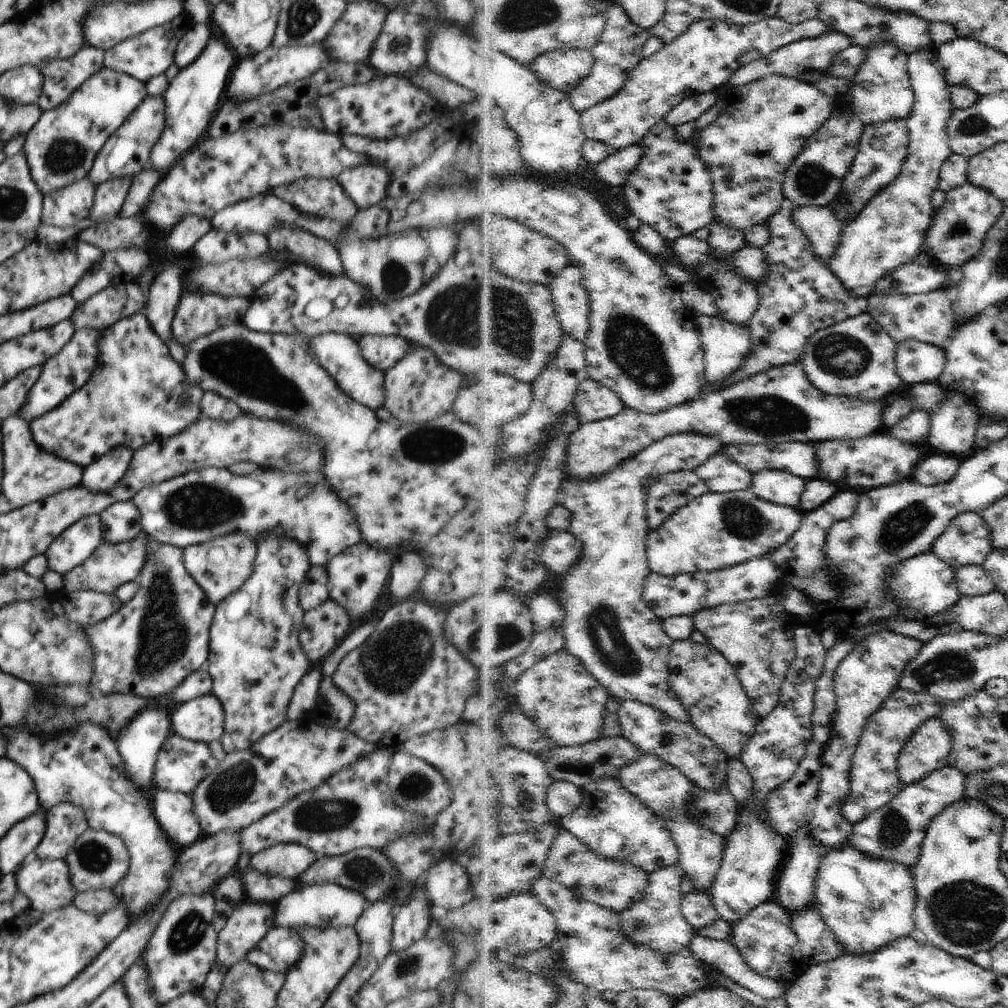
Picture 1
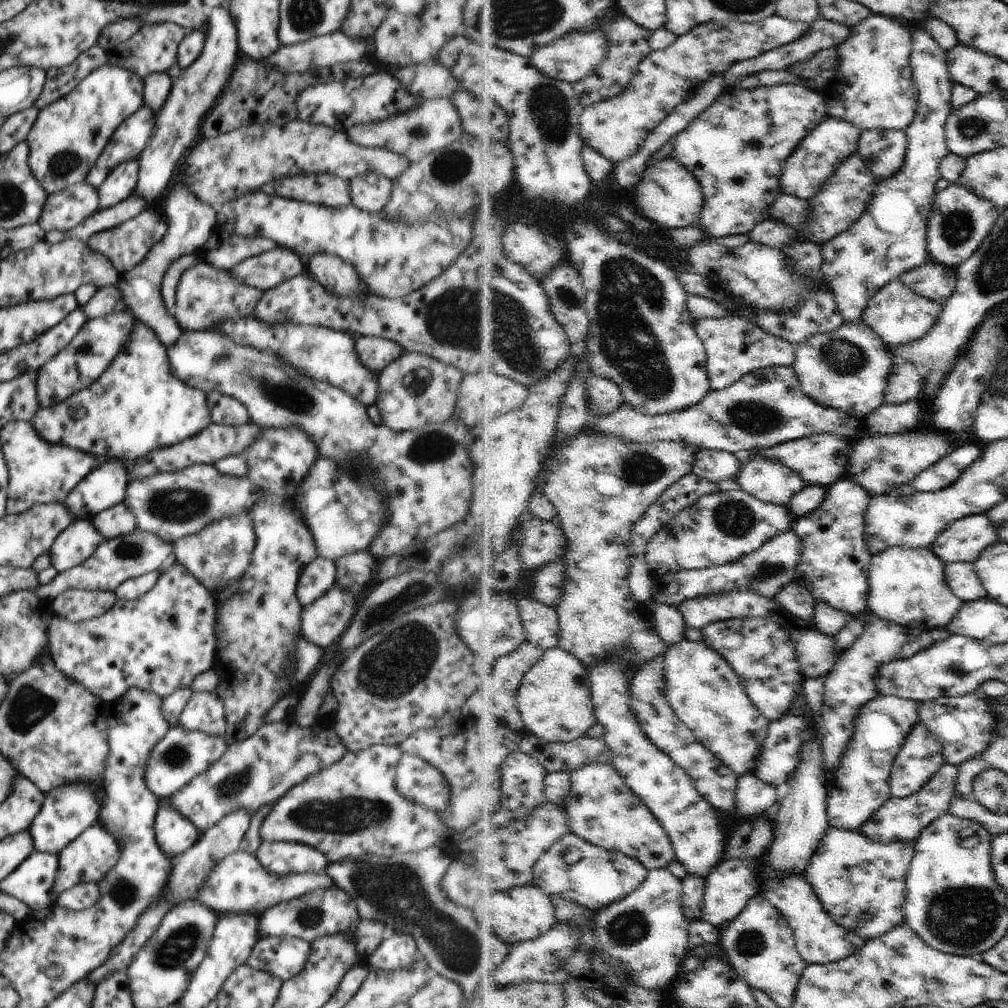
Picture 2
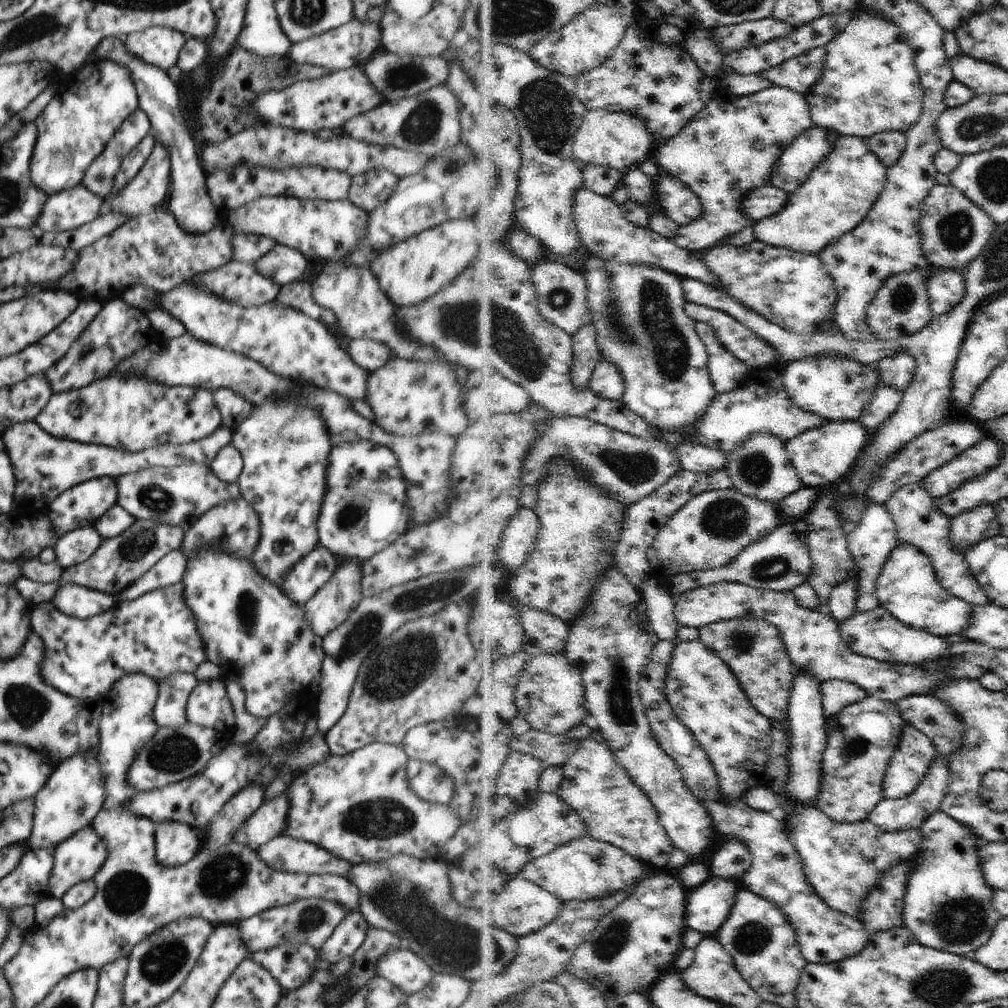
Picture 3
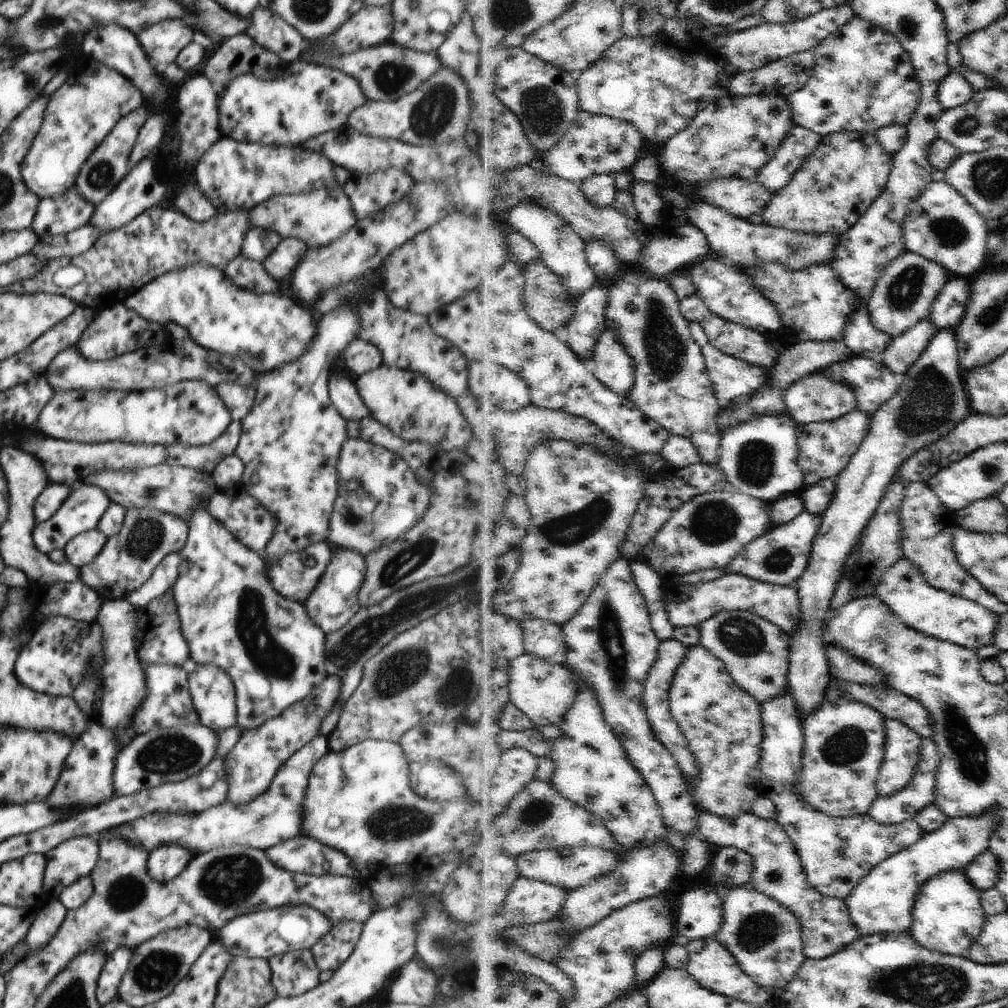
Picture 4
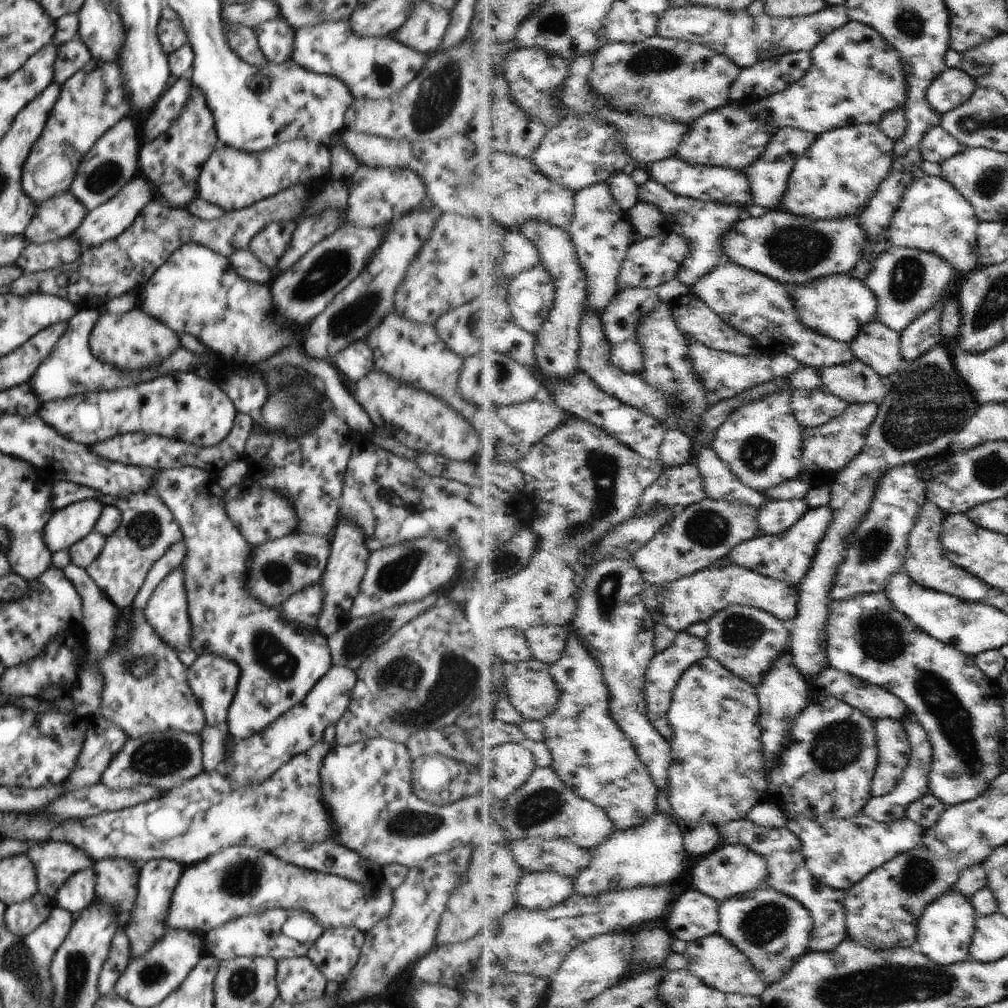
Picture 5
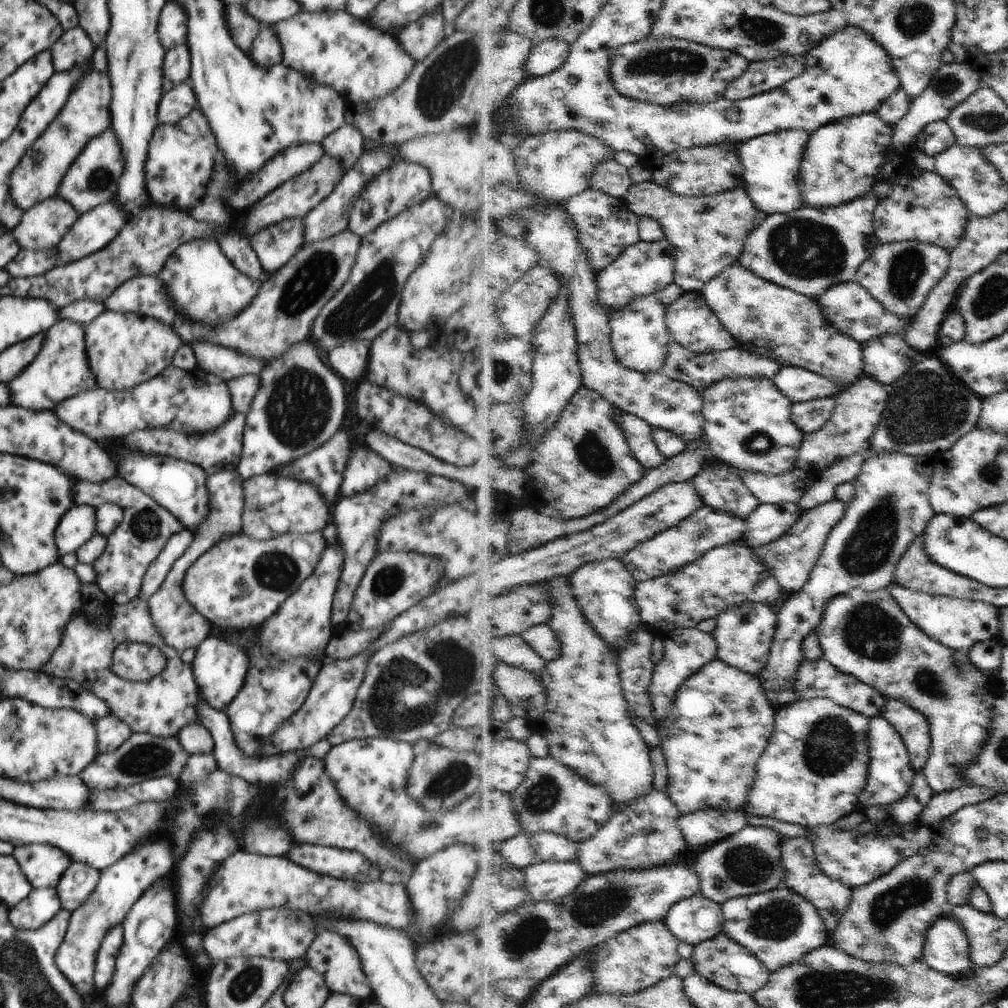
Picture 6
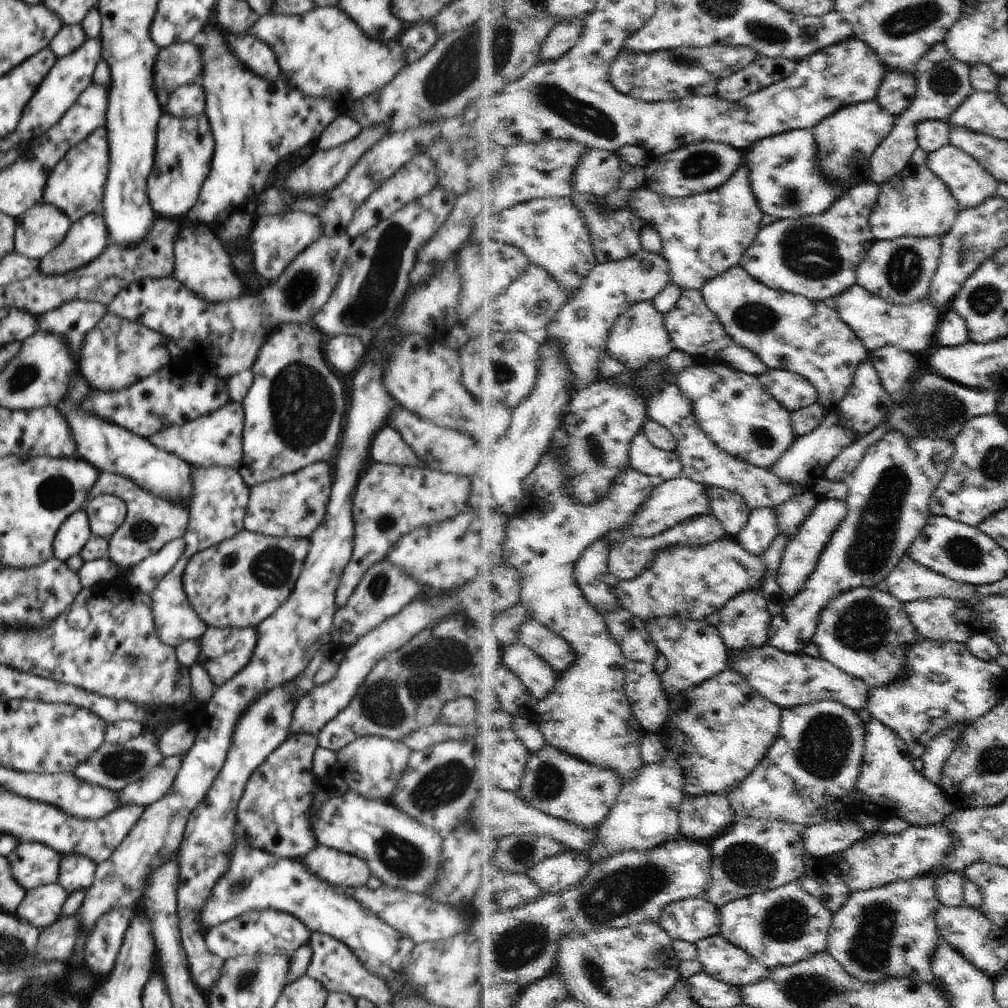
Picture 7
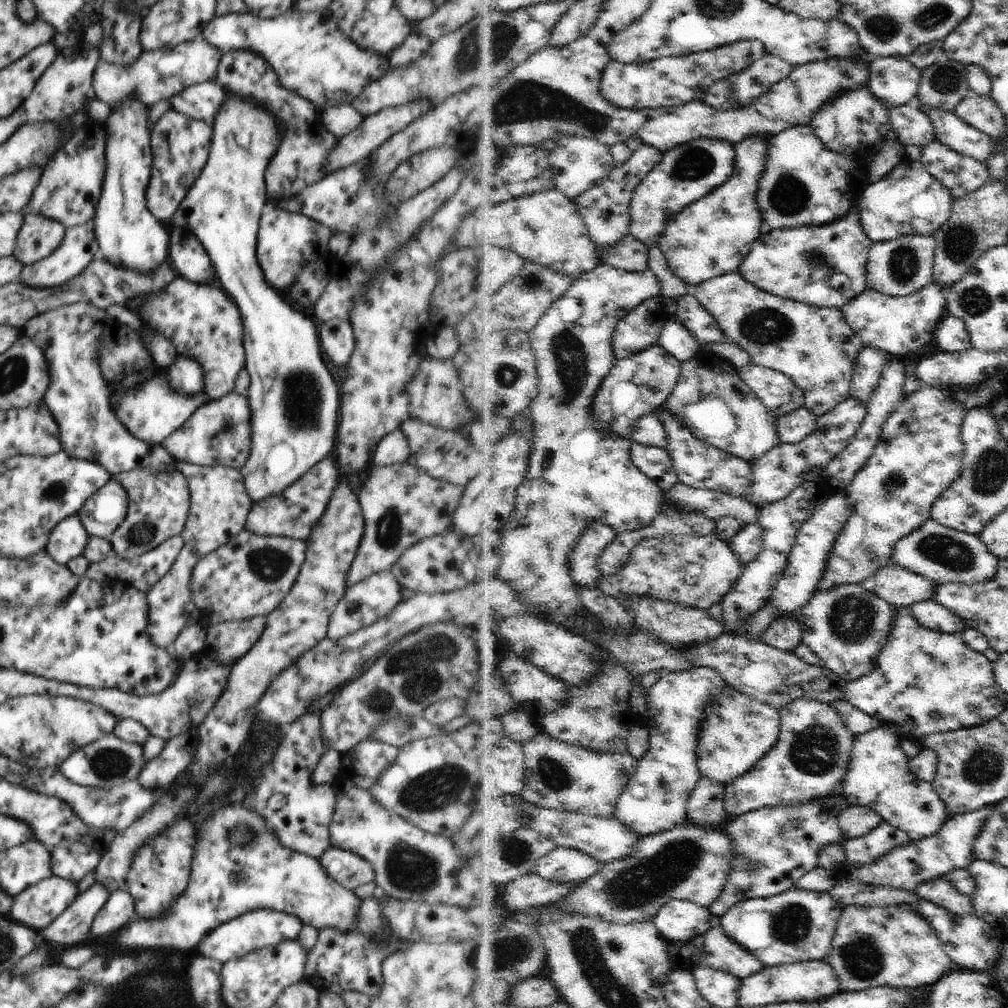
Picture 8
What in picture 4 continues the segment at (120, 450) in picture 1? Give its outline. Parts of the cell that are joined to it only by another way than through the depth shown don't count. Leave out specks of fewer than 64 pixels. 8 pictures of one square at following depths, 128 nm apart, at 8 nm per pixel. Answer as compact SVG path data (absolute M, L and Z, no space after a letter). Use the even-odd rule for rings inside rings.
M81 482L72 488L72 492L61 502L60 508L46 521L38 522L32 531L36 548L48 554L53 550L63 550L65 544L76 535L96 529L99 520L110 506L111 498L104 489L94 484Z

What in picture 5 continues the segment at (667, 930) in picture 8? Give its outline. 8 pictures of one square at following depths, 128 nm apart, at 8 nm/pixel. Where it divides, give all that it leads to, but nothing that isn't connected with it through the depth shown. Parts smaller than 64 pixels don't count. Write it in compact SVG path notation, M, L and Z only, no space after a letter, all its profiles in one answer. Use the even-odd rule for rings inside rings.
M691 888L672 907L667 926L674 938L690 943L719 933L721 904L697 888Z

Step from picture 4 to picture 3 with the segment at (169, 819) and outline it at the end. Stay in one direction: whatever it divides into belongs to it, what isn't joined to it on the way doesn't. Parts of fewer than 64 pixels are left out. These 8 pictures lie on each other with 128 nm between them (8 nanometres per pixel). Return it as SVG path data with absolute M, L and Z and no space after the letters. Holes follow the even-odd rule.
M287 789L274 800L264 801L259 809L241 826L235 834L234 842L247 845L249 842L260 846L282 835L287 825Z

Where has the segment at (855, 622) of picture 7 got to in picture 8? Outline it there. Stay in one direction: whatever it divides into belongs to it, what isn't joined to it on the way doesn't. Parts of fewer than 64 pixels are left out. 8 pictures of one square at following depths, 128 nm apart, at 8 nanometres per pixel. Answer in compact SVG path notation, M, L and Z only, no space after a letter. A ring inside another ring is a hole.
M854 583L841 586L839 589L819 592L804 609L804 643L810 645L820 655L824 665L837 672L842 678L850 683L858 681L864 675L868 676L879 668L879 658L891 641L900 613L901 607L861 584Z

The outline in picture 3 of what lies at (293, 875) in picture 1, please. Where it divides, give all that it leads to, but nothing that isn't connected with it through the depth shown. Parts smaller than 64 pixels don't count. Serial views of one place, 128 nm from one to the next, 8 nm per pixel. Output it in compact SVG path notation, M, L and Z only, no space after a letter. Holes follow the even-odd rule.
M278 835L257 848L259 857L275 871L346 876L352 866L325 848L288 835Z

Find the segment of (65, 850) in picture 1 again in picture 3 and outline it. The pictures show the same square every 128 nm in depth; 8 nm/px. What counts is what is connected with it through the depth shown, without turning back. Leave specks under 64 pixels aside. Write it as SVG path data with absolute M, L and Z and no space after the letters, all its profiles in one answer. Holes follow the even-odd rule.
M82 754L62 762L54 774L44 784L44 790L36 794L36 812L33 812L33 825L26 844L32 849L54 850L62 841L70 838L75 832L86 829L88 822L100 812L104 804L104 778L96 754Z

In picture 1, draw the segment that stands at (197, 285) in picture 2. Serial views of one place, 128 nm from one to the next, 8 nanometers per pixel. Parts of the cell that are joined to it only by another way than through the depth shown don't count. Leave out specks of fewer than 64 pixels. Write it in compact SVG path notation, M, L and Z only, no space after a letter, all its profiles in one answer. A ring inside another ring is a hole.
M184 291L181 294L175 317L172 321L173 338L180 344L190 344L198 337L203 337L220 327L229 324L242 324L245 312L248 310L250 299L244 297L221 297L210 293L188 294L191 291Z

